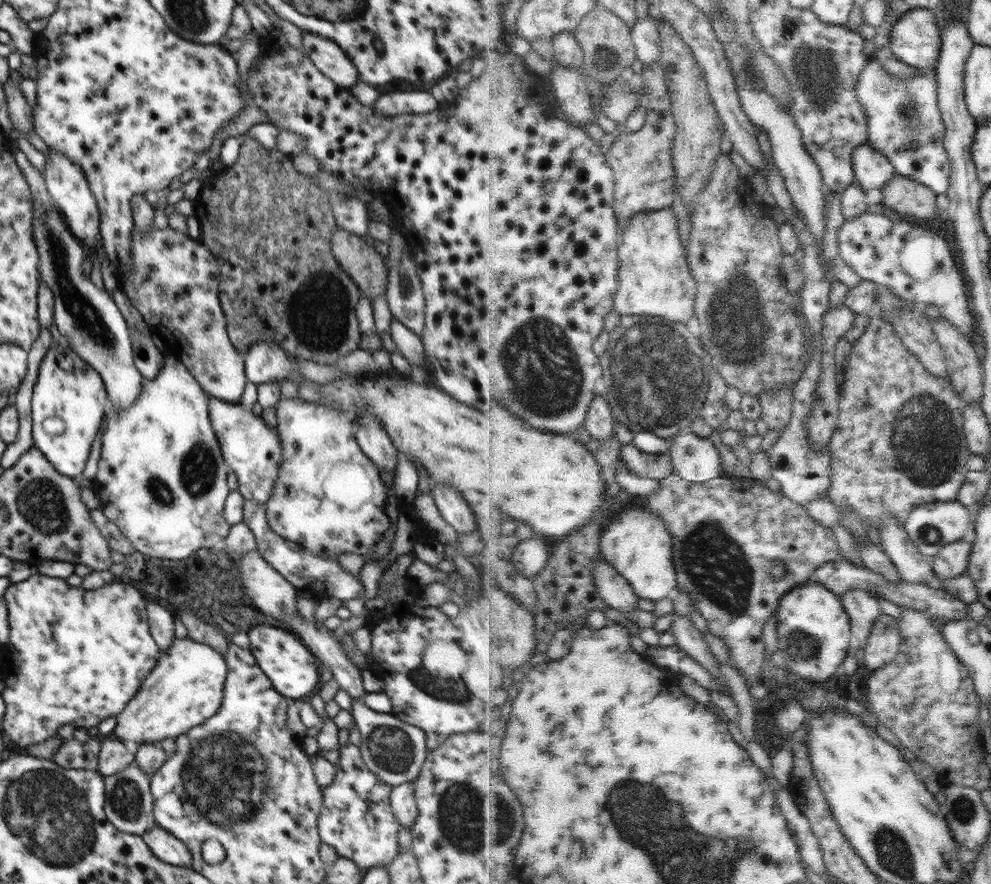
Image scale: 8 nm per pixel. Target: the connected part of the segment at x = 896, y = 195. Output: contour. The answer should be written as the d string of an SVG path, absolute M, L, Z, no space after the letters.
M897 173L892 182L883 191L883 202L896 212L932 220L938 215L936 192L927 184Z

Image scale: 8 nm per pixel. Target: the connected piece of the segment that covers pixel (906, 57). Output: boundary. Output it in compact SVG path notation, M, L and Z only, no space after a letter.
M927 9L908 12L892 30L890 47L894 56L920 71L936 68L942 46L936 17Z

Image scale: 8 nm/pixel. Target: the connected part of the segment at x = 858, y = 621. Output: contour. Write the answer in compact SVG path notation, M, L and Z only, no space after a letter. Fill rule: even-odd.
M856 587L842 595L851 613L853 636L856 645L868 649L876 623L880 620L882 606L868 588Z

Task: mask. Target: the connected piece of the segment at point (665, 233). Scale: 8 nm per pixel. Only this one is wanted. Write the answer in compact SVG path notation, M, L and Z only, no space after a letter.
M673 208L660 211L642 212L631 222L624 224L623 245L620 248L620 288L616 295L615 311L623 315L644 316L642 322L662 322L670 319L679 323L692 320L696 314L697 296L699 295L698 282L691 271L689 256L680 234L680 224Z

